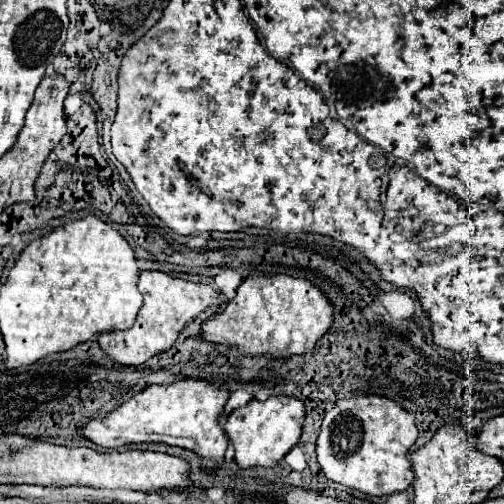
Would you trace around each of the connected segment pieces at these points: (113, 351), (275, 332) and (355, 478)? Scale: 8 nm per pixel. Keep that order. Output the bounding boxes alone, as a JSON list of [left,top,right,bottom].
[[98,271,226,365],[202,273,332,357],[316,395,418,497]]

